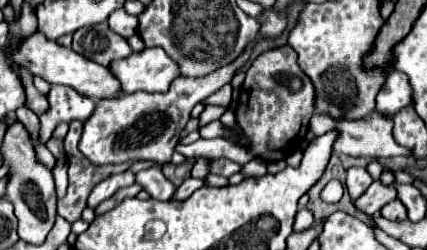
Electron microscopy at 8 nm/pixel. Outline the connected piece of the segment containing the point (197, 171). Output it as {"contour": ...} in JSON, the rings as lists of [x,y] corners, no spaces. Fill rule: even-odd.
{"contour":[[[199,157],[191,170],[191,177],[202,179],[209,174],[209,159]]]}

